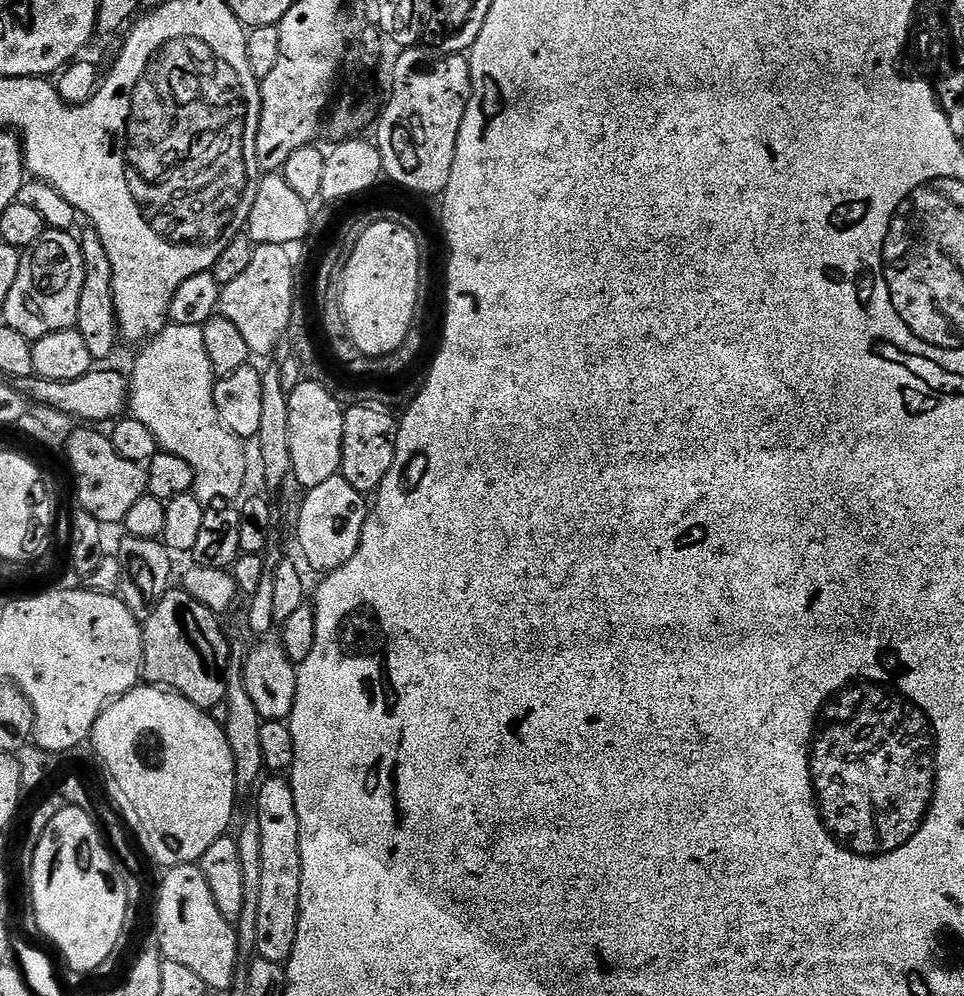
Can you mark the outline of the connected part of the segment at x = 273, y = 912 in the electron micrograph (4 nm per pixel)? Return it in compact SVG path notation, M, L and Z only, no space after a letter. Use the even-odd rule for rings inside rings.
M280 778L272 779L276 780L265 779L263 781L262 789L264 788L264 796L260 796L256 800L257 806L260 807L258 809L258 815L265 850L264 870L268 874L265 874L262 878L262 894L258 898L258 930L254 934L254 942L256 943L255 955L266 962L278 962L279 964L287 965L288 959L294 954L294 942L298 938L302 882L300 881L299 875L297 875L298 836L296 830L296 811L294 810L294 802L290 795L290 788L285 781L283 784ZM279 852L284 852L284 860L288 863L284 868L284 872L288 876L272 876L272 871L280 864Z

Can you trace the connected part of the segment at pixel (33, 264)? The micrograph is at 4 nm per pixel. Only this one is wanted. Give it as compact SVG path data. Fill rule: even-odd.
M45 230L38 242L23 249L18 278L14 278L14 287L6 298L6 310L2 314L3 327L18 330L18 334L33 342L46 338L46 334L58 334L62 330L75 328L78 302L82 302L82 282L86 282L86 266L80 240L72 237L72 234L68 230Z

